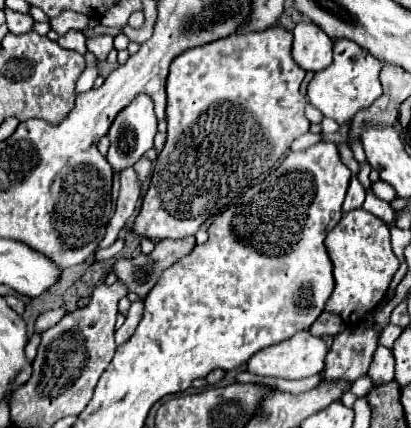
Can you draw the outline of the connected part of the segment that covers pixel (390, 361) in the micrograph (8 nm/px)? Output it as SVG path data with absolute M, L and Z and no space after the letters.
M382 346L376 348L374 360L366 374L372 378L374 386L382 386L394 380L394 356L390 356L388 348L382 348Z

